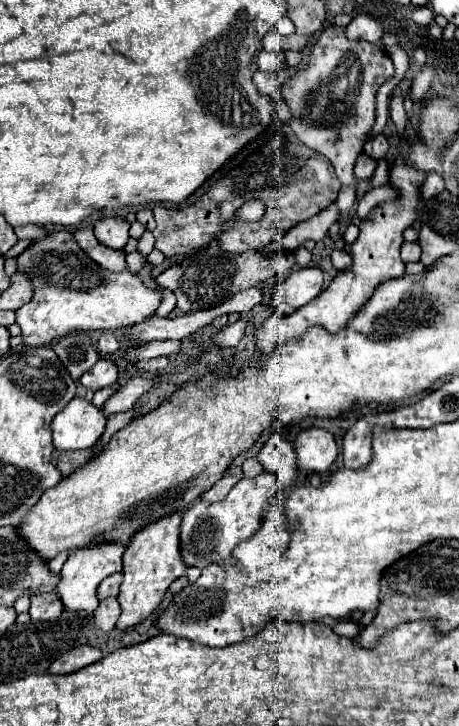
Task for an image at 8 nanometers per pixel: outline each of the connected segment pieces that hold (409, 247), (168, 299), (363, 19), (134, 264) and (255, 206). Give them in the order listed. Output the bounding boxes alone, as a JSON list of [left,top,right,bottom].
[[401,243,421,261],[157,289,175,317],[347,15,383,45],[126,251,146,273],[237,201,265,221]]

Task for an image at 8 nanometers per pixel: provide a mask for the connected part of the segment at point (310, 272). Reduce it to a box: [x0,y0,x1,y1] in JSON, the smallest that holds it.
[271,267,325,315]

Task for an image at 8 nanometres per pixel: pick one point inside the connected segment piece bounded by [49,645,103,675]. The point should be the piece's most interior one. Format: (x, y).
(76, 659)

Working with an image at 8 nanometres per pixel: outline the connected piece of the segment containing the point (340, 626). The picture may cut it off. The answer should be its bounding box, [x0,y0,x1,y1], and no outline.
[333,619,361,639]

